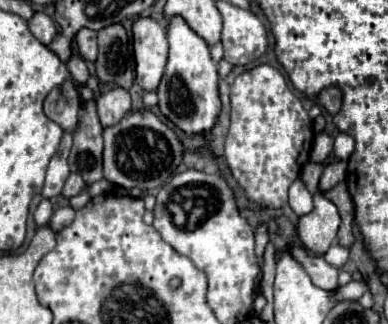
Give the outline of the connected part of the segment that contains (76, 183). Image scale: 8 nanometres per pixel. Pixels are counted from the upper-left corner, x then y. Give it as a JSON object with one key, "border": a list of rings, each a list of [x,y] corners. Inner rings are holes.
{"border":[[[71,173],[71,175],[67,177],[67,181],[65,181],[63,195],[65,195],[65,197],[73,197],[73,195],[77,195],[83,187],[85,187],[85,181],[83,181],[77,173]]]}

